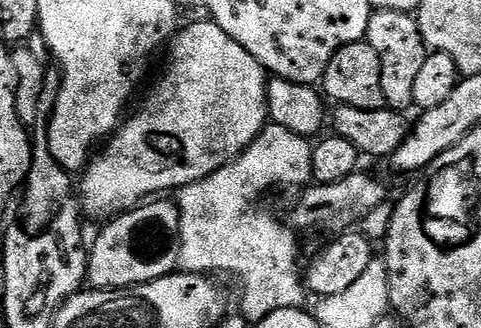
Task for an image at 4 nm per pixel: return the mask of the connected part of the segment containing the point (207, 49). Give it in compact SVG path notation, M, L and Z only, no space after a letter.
M203 18L187 28L186 25L179 27L169 41L169 48L170 61L166 64L166 73L155 86L154 93L147 98L142 112L136 113L131 120L129 117L105 141L104 147L81 173L80 207L87 217L109 217L129 210L147 198L169 193L166 192L169 188L181 190L188 184L195 184L197 180L211 176L224 165L232 163L268 123L266 69L260 66L260 62L256 62L256 58L252 58L252 54L248 54L248 50L244 50L244 46L240 46L240 42L224 34L224 30L220 30L220 26L213 20Z

